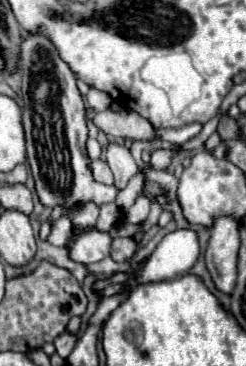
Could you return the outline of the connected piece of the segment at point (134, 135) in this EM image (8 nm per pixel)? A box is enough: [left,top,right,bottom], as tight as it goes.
[86,109,156,141]

